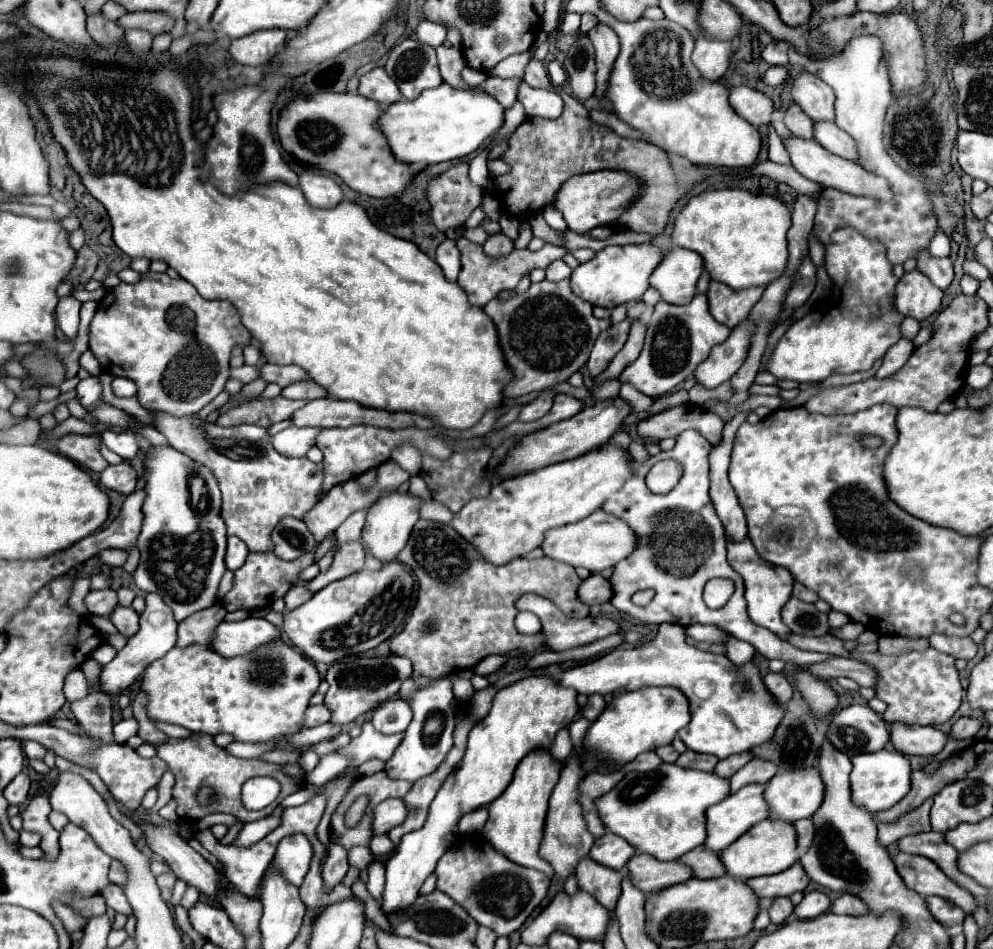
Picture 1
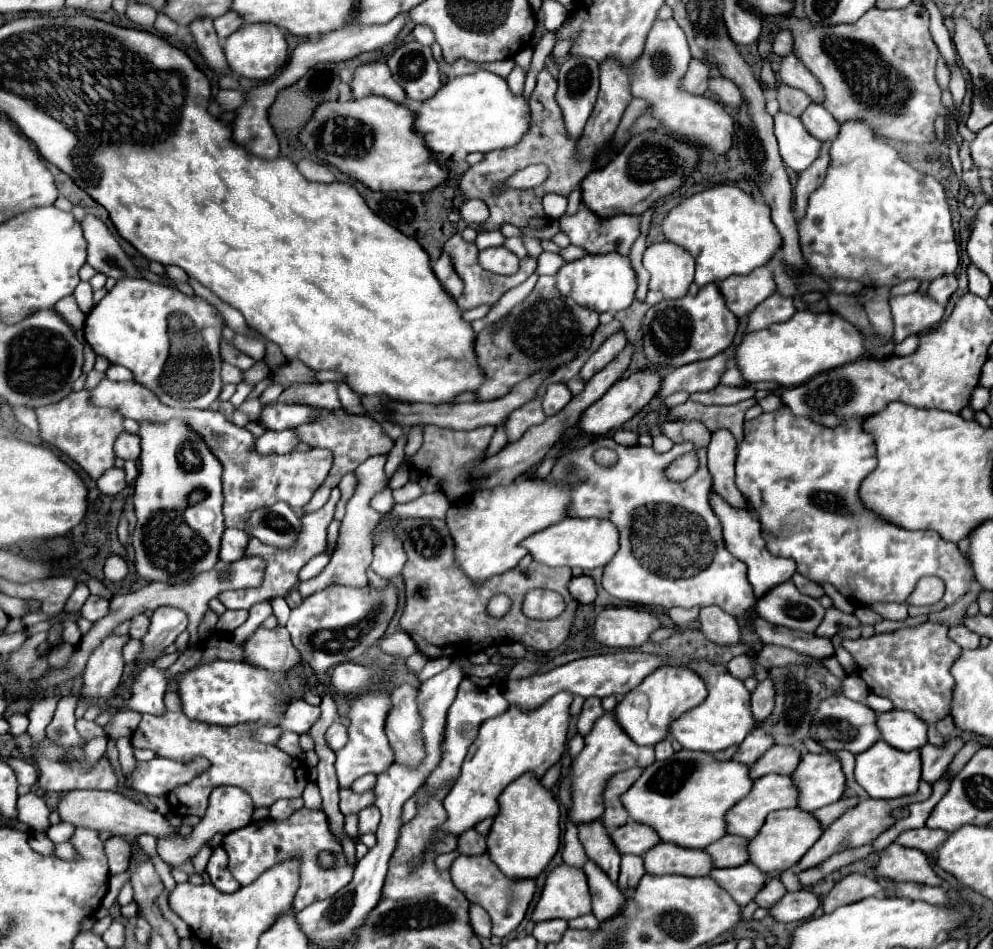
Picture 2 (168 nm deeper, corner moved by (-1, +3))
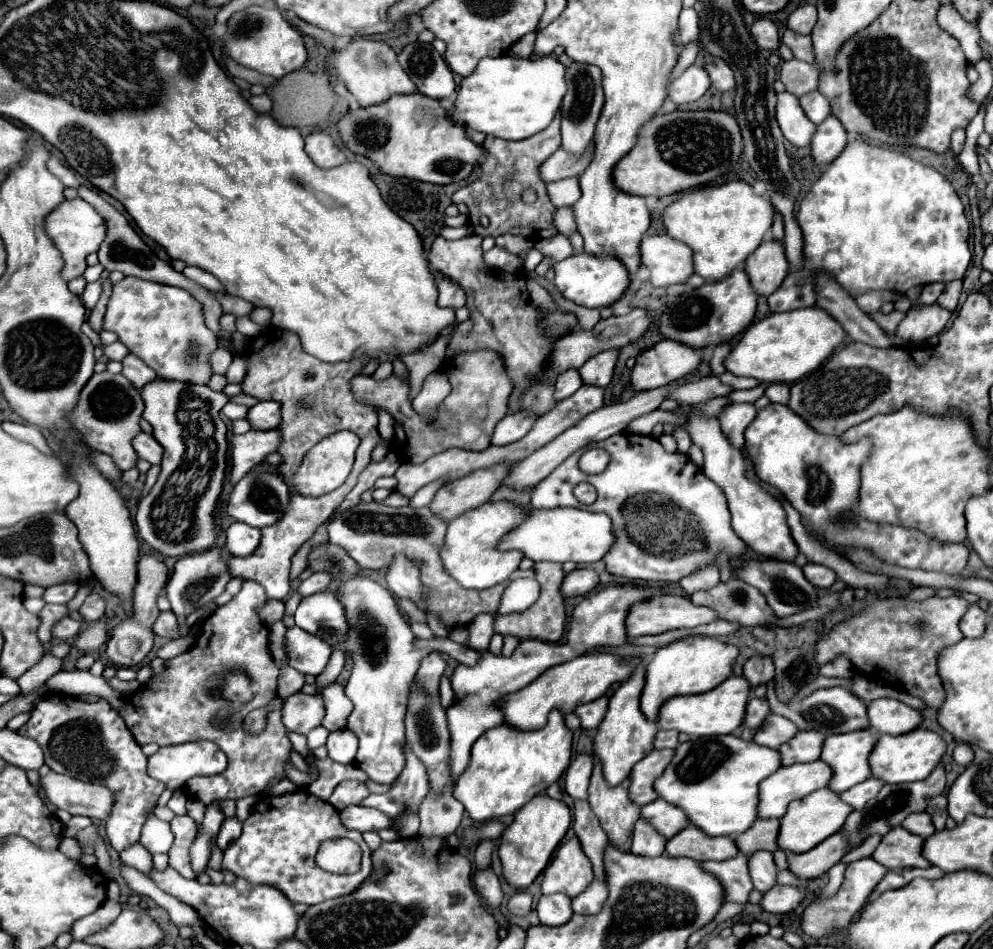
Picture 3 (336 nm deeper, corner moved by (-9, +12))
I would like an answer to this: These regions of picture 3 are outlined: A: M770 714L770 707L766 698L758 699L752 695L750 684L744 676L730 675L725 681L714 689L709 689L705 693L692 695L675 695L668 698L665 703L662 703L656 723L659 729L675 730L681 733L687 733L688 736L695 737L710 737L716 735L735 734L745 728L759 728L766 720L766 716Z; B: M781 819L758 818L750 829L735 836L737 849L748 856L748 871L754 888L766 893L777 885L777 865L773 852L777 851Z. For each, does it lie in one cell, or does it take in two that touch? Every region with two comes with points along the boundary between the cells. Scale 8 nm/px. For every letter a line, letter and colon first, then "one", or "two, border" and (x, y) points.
A: two, border (752, 695), (745, 705), (743, 720), (739, 726), (740, 729)
B: two, border (772, 852), (761, 849), (748, 856)

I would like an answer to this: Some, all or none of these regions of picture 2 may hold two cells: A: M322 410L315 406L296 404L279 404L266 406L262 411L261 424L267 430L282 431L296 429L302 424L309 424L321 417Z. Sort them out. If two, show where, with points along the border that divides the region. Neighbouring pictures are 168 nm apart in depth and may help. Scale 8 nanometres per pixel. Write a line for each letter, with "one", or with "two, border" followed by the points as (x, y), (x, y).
A: one

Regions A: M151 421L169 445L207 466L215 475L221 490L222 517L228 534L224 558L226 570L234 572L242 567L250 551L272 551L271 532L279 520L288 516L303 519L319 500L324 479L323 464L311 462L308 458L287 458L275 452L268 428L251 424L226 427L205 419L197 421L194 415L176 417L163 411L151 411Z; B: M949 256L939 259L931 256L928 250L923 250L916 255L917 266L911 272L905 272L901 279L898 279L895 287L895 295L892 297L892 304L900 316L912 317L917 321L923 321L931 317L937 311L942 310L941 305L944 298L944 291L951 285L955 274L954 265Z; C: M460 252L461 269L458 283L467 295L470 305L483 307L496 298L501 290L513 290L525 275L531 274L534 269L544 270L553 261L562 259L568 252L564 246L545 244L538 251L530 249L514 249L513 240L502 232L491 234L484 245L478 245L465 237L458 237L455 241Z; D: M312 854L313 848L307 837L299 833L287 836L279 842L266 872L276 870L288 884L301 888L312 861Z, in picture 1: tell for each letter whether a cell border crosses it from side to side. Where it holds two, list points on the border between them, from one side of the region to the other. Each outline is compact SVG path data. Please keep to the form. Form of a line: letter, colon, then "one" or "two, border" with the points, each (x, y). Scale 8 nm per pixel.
A: two, border (228, 536), (236, 536), (249, 552)
B: two, border (915, 268), (930, 281), (943, 292)
C: two, border (482, 246), (482, 250), (492, 259), (496, 259), (514, 250)
D: one

